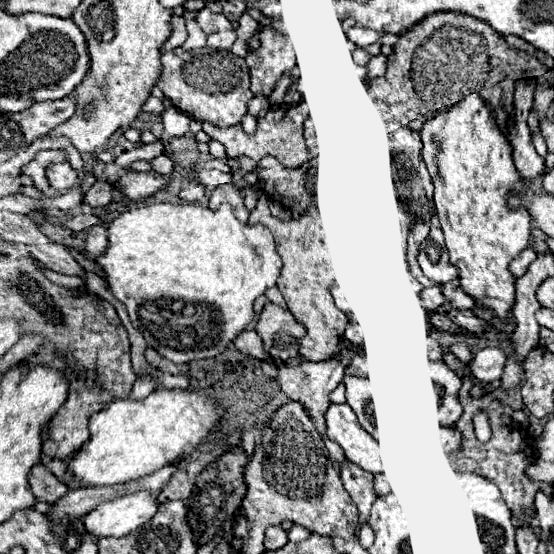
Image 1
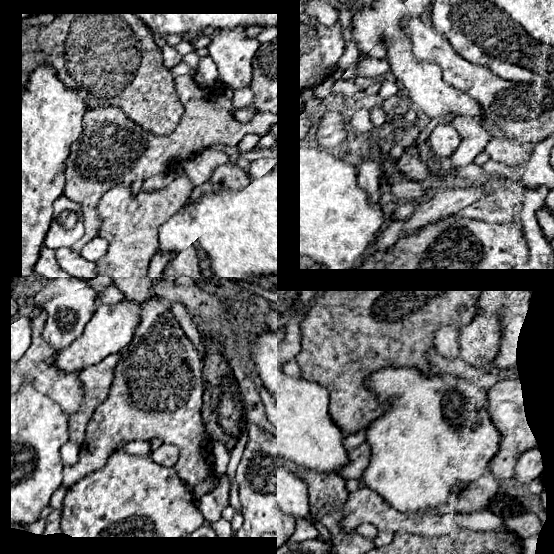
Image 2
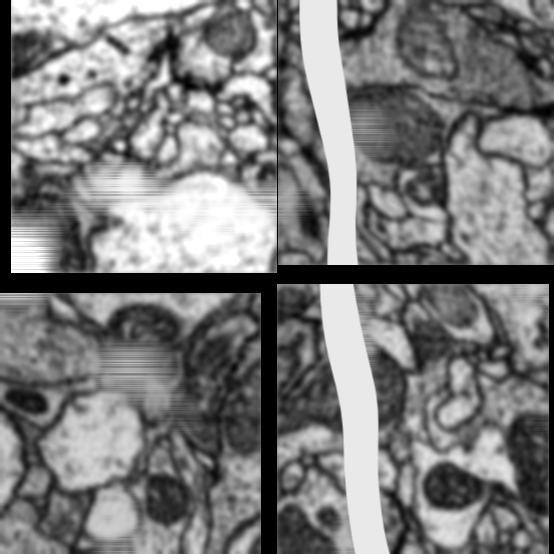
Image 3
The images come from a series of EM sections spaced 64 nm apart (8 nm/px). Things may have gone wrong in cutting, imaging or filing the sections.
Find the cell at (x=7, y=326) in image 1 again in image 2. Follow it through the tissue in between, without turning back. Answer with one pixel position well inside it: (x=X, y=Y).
(x=446, y=338)

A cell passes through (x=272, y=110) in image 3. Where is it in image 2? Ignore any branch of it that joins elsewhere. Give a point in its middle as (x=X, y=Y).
(x=243, y=98)

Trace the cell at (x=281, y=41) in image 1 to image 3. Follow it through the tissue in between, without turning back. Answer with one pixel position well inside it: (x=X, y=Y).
(x=262, y=55)

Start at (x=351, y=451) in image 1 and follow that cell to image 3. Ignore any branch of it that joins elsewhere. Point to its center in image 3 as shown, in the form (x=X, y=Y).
(x=392, y=338)

